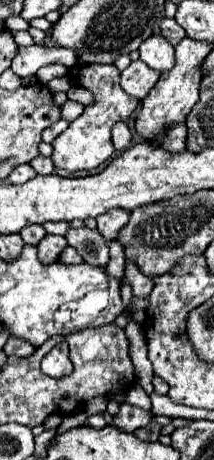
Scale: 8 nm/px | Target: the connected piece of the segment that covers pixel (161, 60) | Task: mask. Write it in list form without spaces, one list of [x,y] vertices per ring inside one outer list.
[[[164,36],[146,38],[140,48],[140,60],[158,72],[166,72],[174,66],[174,46]]]

